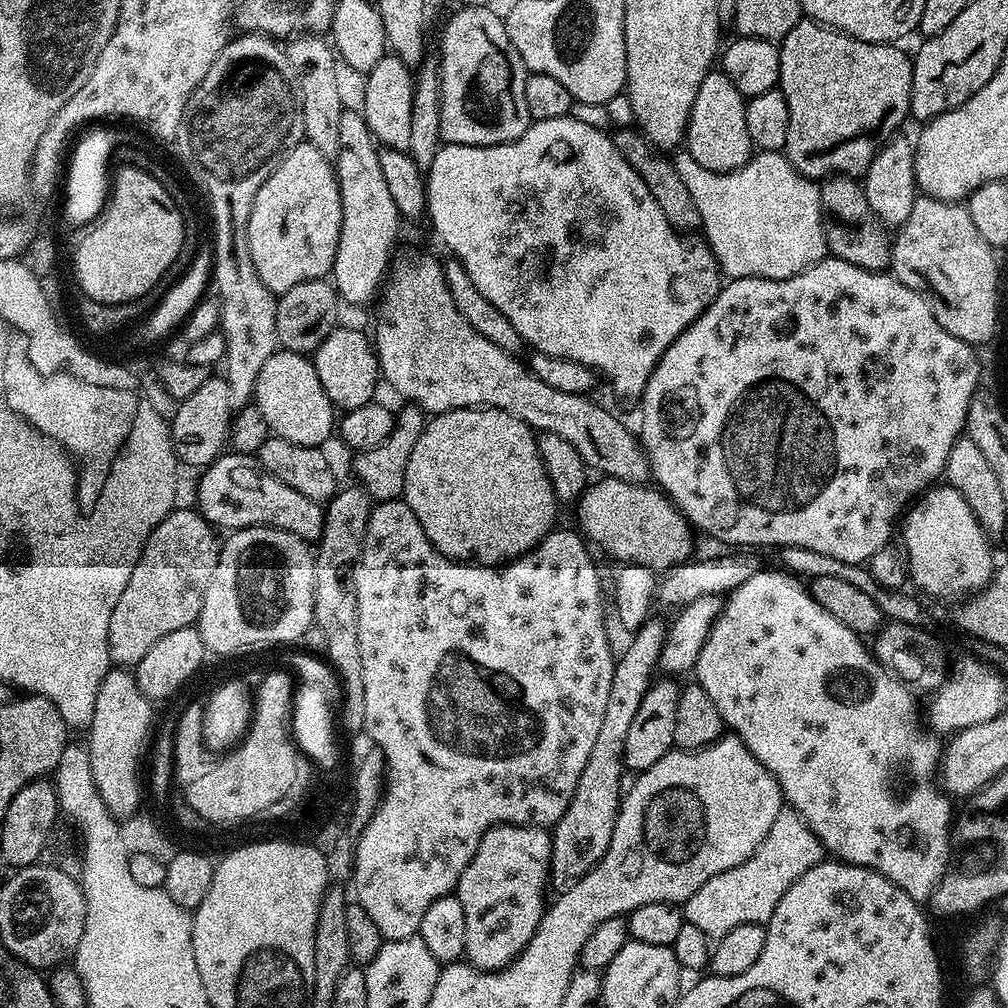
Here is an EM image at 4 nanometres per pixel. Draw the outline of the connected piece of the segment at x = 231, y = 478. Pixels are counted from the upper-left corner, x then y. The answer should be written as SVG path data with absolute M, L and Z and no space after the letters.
M233 451L221 454L199 476L194 504L213 529L235 530L264 524L268 528L286 530L305 542L319 541L320 531L324 529L324 508L317 501L306 498L306 494L290 490L286 482L278 482L278 478L254 466L252 456Z

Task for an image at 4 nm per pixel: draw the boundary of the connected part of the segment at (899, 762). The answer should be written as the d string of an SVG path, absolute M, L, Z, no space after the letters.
M762 570L742 582L733 592L727 593L724 609L714 622L706 642L702 646L702 654L698 654L698 662L694 669L694 680L710 694L714 706L718 706L718 714L722 714L725 725L744 743L746 750L766 766L766 770L778 782L781 797L787 807L793 808L810 826L810 830L819 838L825 853L845 864L857 864L863 868L882 874L890 882L894 882L910 898L917 902L928 902L932 892L945 876L949 875L948 863L952 860L952 844L954 845L954 811L953 801L948 792L938 783L940 761L942 759L942 740L931 731L920 729L922 712L916 709L916 700L912 697L913 689L899 680L893 672L888 671L875 656L869 645L863 644L861 633L850 630L838 618L834 618L806 587L803 579L784 570L768 572Z

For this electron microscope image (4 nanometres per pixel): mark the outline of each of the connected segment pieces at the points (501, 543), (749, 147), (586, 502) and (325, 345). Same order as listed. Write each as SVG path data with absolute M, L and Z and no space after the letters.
M459 408L433 415L425 423L422 438L414 442L410 462L406 462L402 499L414 510L414 518L426 530L426 538L443 556L499 566L525 556L553 531L558 501L542 466L536 438L537 433L526 422L497 408Z
M713 70L702 78L686 133L686 150L698 166L706 166L706 170L715 172L732 172L754 155L754 145L746 130L745 103L746 97L734 86L734 82L730 82L723 70Z
M604 476L597 484L589 483L585 487L575 505L576 520L580 523L579 531L606 555L619 562L641 564L657 574L663 574L693 555L694 529L663 492L648 487L647 483L628 484L613 476Z
M337 326L318 346L314 353L314 363L318 382L337 409L349 412L358 406L373 403L376 383L381 383L380 364L376 361L376 350L371 339L368 340L356 328Z

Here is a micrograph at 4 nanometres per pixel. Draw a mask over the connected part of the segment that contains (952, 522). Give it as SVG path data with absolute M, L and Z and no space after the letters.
M947 486L927 489L907 509L902 528L903 524L902 555L908 566L908 575L911 583L916 583L926 595L959 601L981 591L992 580L994 563L992 548L988 545L991 544L990 538L958 490Z

